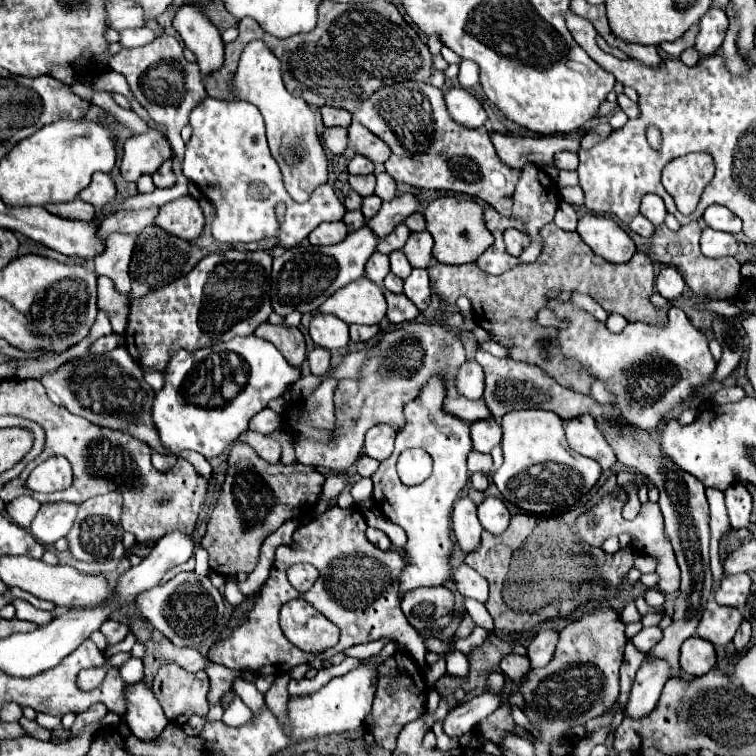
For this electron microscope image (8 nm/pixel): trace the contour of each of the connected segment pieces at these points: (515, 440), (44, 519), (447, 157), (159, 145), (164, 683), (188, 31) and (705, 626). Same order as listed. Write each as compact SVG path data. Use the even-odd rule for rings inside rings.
M543 409L515 410L503 416L503 466L495 472L493 482L501 496L529 514L559 514L575 506L601 478L595 460L571 454L565 438L563 420L555 412ZM557 462L557 470L527 470L533 464Z
M53 502L53 504L43 504L31 524L33 536L41 544L53 544L59 538L67 536L71 530L71 524L75 522L79 506L71 502Z
M409 80L397 86L381 88L359 106L353 120L361 122L389 144L391 158L385 162L385 170L397 182L419 190L461 192L487 202L501 216L513 216L513 192L521 170L507 168L507 164L499 160L485 126L469 130L455 124L447 114L439 88Z
M151 128L141 136L131 136L123 146L121 176L127 182L137 182L143 174L153 174L165 160L171 158L171 146L167 138Z
M167 662L157 670L151 690L167 720L177 726L183 726L193 714L205 716L209 712L209 678L205 672L191 674L179 664Z
M185 2L173 18L173 28L179 32L183 44L197 56L203 76L221 68L225 56L221 32L201 12L199 4Z
M713 598L707 602L703 618L697 626L697 636L715 644L725 646L733 640L737 628L743 622L743 614L737 608L719 606Z

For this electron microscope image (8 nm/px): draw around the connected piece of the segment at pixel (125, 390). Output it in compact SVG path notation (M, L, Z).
M115 348L101 356L85 356L63 364L57 372L43 376L41 382L53 404L63 406L71 414L83 416L99 426L127 432L159 454L169 454L167 448L159 444L159 432L155 432L155 422L151 420L151 400L155 398L155 390L145 382L139 364L135 364L125 348Z

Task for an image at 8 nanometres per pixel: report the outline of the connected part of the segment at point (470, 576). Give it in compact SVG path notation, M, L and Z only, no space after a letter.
M459 566L453 572L453 578L455 578L457 590L463 598L473 598L473 600L479 600L479 602L487 600L487 580L481 578L473 568Z

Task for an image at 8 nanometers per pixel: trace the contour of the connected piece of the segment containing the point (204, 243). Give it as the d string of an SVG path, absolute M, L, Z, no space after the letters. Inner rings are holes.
M199 200L199 204L201 204L201 210L205 214L207 224L205 224L203 234L197 240L181 242L179 238L169 238L169 234L155 224L143 228L143 232L137 236L135 256L131 256L131 284L133 284L133 288L131 288L129 302L133 298L143 298L143 296L147 296L147 292L153 292L157 288L163 288L163 286L175 282L177 278L191 272L201 258L205 258L211 252L219 252L219 244L211 238L211 232L209 232L211 222L215 218L215 208L209 200Z

